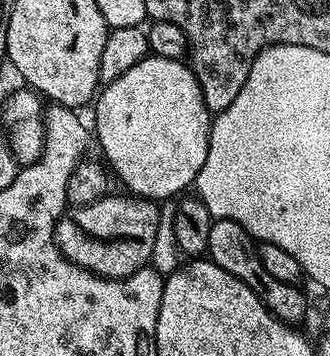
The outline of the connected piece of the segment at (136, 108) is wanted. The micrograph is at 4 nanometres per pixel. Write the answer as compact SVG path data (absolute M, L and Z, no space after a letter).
M155 54L139 60L127 73L115 81L104 84L96 96L97 112L93 115L95 143L101 146L105 154L104 162L111 168L112 174L126 183L134 196L150 201L172 200L180 196L197 182L199 169L207 161L209 148L210 112L205 109L203 93L192 66L179 59L164 59Z

